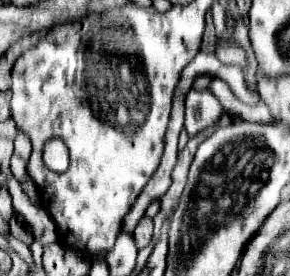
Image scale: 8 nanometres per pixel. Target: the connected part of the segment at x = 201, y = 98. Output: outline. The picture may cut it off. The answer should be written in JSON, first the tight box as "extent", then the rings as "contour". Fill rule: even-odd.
{"extent":[184,89,224,137],"contour":[[[190,89],[188,91],[184,127],[190,137],[194,137],[196,133],[204,129],[216,127],[222,115],[224,115],[224,109],[210,89],[202,89],[202,91]]]}

